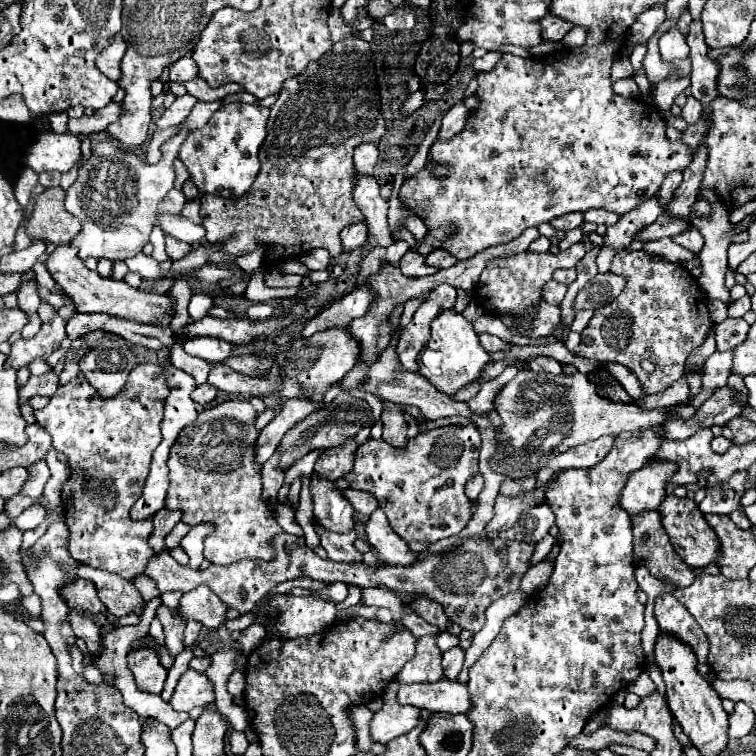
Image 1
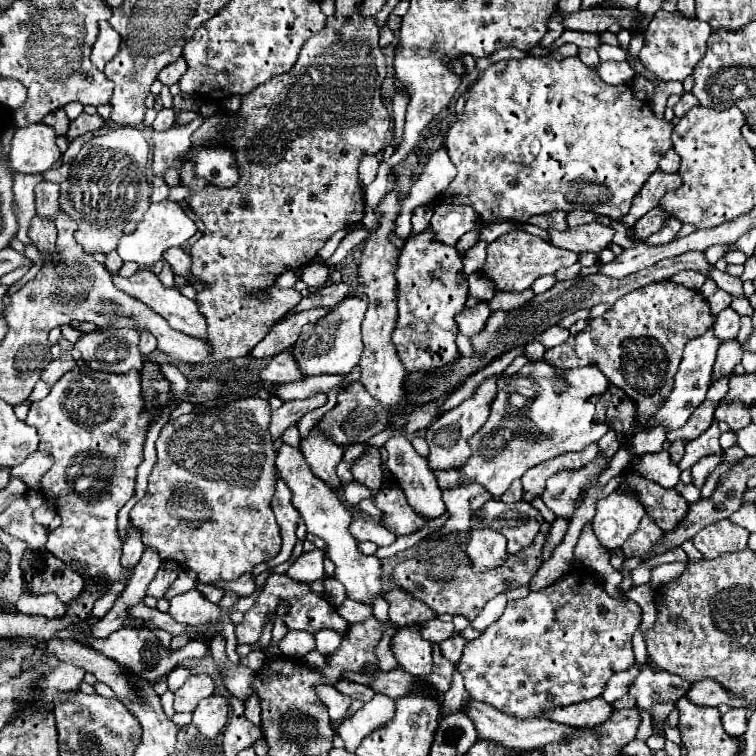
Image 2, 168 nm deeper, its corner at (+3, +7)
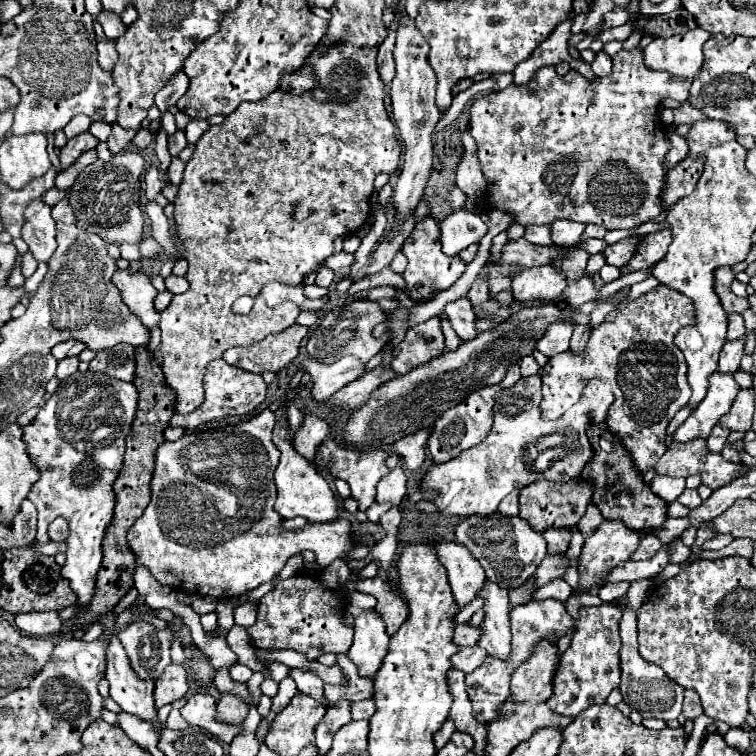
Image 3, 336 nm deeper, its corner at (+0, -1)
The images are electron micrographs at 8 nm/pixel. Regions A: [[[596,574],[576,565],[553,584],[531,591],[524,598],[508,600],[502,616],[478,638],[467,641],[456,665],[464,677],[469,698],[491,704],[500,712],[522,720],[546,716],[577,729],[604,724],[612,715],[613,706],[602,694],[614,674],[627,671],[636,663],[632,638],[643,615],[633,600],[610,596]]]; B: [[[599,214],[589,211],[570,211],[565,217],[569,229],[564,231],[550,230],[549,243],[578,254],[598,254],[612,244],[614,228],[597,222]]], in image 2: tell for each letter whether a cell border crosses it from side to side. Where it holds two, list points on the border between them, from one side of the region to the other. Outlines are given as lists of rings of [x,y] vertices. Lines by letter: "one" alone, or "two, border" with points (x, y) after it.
A: two, border (601, 695), (574, 704), (556, 706), (546, 716)
B: two, border (596, 221), (594, 220), (569, 229)

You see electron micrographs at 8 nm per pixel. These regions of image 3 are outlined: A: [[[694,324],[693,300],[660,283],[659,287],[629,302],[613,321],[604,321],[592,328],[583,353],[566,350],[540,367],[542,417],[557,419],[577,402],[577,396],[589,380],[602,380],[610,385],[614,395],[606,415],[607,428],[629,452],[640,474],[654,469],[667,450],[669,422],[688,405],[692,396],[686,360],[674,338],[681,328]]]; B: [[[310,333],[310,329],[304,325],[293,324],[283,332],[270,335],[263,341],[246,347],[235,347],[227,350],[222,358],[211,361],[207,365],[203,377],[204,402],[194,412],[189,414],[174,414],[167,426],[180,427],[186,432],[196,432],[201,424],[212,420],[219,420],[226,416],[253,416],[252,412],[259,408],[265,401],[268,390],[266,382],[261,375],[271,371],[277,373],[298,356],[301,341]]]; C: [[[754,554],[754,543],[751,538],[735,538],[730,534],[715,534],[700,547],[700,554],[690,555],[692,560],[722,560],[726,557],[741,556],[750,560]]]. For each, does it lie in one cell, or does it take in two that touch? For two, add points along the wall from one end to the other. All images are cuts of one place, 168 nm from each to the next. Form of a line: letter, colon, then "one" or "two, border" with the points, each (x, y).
A: one
B: two, border (221, 358), (231, 365), (260, 375)
C: two, border (734, 539), (720, 549), (702, 549), (700, 551)

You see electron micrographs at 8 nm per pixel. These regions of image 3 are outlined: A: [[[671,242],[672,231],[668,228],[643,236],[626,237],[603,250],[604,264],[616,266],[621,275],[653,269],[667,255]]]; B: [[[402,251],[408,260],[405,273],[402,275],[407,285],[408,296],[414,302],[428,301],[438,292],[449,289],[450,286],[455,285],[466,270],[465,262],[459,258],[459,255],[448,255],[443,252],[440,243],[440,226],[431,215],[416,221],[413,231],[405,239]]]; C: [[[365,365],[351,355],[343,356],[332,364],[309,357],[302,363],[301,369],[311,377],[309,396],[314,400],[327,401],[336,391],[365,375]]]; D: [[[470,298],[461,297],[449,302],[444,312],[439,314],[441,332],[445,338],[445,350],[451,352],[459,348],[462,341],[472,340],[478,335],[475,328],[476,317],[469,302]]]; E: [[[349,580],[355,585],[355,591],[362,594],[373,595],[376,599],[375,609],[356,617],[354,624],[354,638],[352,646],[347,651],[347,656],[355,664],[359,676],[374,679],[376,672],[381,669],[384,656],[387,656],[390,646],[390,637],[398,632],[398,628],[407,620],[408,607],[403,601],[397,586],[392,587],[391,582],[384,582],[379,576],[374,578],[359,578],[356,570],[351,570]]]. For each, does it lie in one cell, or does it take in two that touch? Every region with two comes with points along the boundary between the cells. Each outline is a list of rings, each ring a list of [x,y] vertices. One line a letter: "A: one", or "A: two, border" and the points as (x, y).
A: two, border (642, 236), (636, 243), (636, 247), (628, 260), (619, 268)
B: one
C: one
D: two, border (444, 312), (451, 328), (462, 340)
E: two, border (375, 608), (384, 623), (386, 634), (389, 637)

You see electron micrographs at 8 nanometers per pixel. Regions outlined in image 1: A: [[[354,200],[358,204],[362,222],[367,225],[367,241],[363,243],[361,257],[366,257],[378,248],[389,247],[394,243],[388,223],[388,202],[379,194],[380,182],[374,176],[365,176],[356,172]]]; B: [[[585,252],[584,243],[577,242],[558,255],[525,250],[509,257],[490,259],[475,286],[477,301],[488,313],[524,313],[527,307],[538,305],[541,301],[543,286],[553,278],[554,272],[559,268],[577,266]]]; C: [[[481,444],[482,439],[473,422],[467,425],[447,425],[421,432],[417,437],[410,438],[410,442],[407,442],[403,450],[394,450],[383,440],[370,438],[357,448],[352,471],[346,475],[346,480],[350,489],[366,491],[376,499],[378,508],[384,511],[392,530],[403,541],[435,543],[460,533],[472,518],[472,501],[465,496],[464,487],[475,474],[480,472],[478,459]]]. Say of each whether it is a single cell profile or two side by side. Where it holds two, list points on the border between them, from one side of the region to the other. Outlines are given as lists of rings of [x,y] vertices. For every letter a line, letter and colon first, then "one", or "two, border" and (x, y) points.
A: one
B: one
C: one

